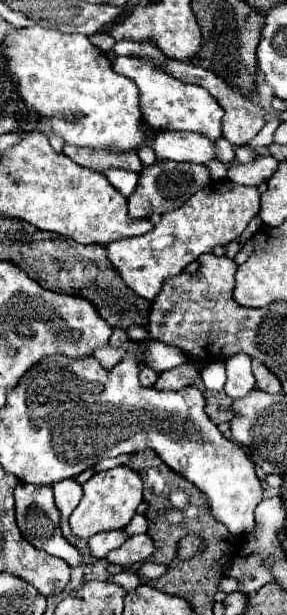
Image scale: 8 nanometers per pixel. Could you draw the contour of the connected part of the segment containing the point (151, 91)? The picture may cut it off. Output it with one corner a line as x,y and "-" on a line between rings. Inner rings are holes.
116,57
112,63
114,71
132,79
138,89
140,89
140,99
142,99
142,115
144,121
152,129
164,129
164,131
196,131
200,135
206,135
210,141
218,141
222,137
222,117
224,111
220,103
202,87
198,85
188,85
172,75
142,63
132,57

